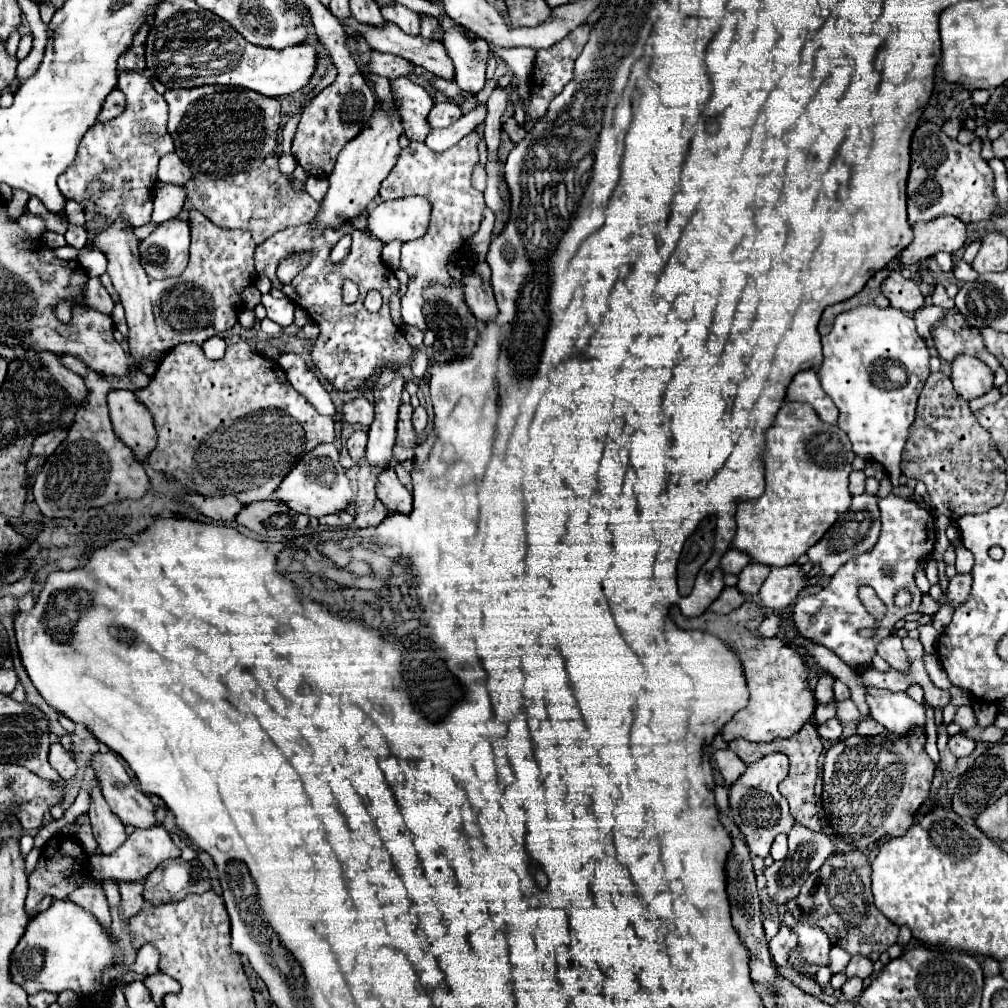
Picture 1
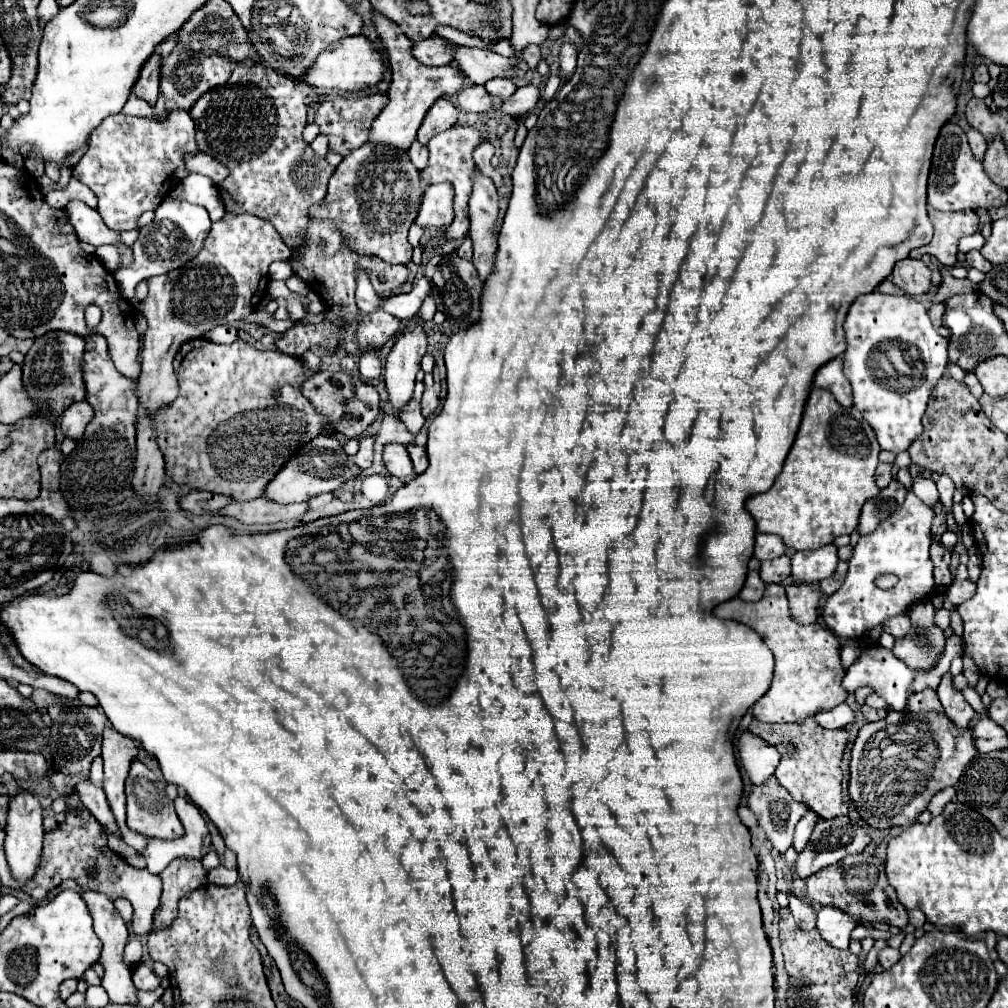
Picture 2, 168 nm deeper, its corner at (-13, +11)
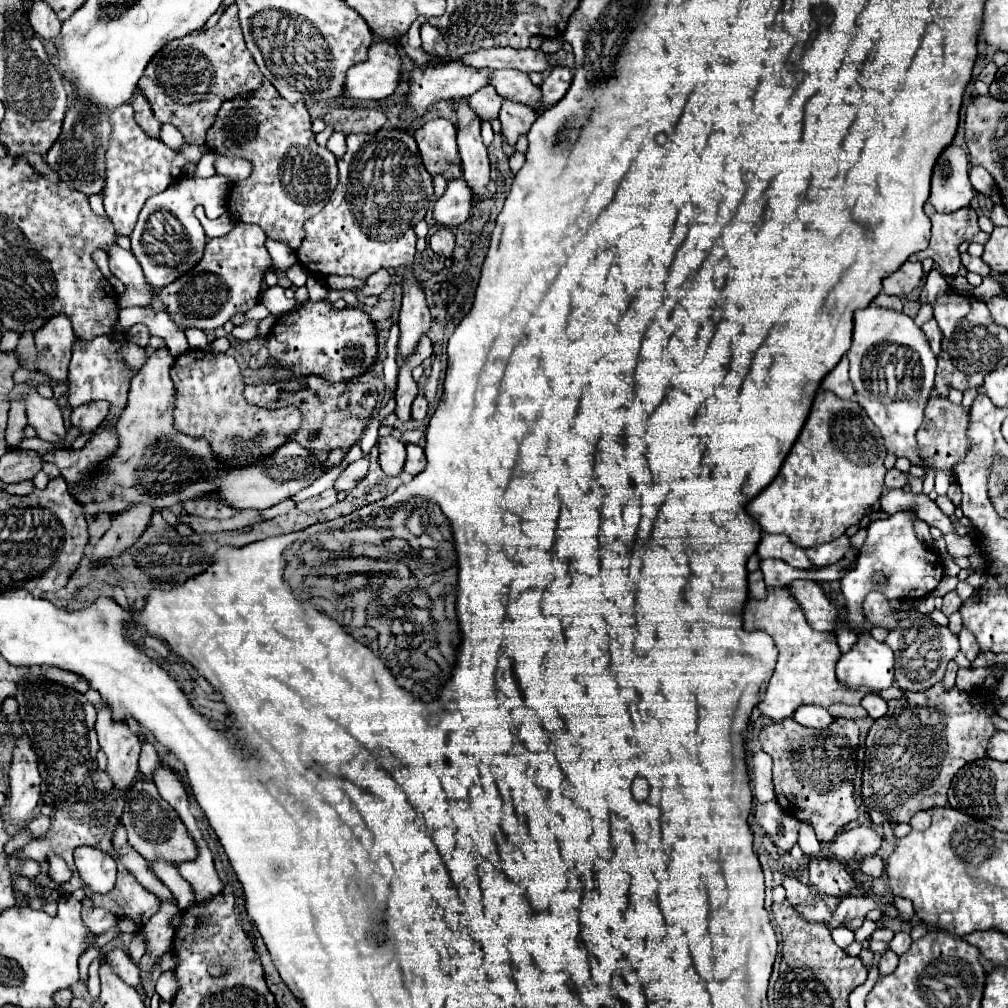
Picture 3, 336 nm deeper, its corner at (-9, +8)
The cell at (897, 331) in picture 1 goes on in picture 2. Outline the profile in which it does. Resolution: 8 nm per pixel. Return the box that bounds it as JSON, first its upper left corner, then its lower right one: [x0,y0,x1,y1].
[843,291,949,455]

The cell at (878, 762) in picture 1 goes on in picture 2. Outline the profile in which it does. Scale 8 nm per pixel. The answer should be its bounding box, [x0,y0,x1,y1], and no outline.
[849,689,967,829]

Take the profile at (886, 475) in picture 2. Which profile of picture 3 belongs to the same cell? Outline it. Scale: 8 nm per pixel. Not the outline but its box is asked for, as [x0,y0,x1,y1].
[885,468,907,490]

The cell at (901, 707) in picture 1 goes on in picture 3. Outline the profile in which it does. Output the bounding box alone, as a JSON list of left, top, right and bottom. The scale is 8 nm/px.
[837,632,893,690]

